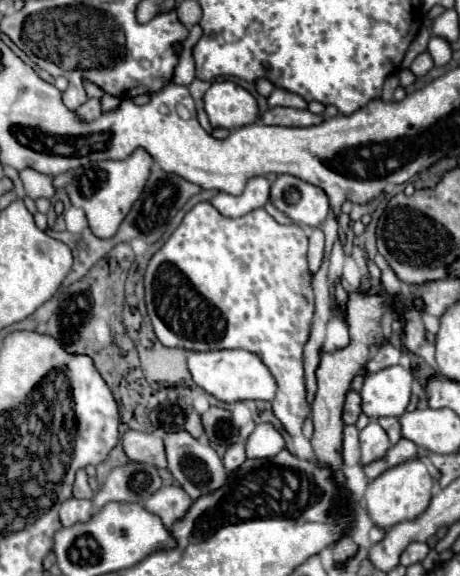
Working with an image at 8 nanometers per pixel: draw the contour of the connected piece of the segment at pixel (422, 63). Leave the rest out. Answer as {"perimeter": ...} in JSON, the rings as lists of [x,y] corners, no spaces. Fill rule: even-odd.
{"perimeter":[[[427,51],[419,53],[419,55],[415,57],[415,61],[411,63],[411,71],[413,71],[417,77],[423,77],[431,67],[433,67],[433,59],[431,59],[431,55],[429,55]]]}

